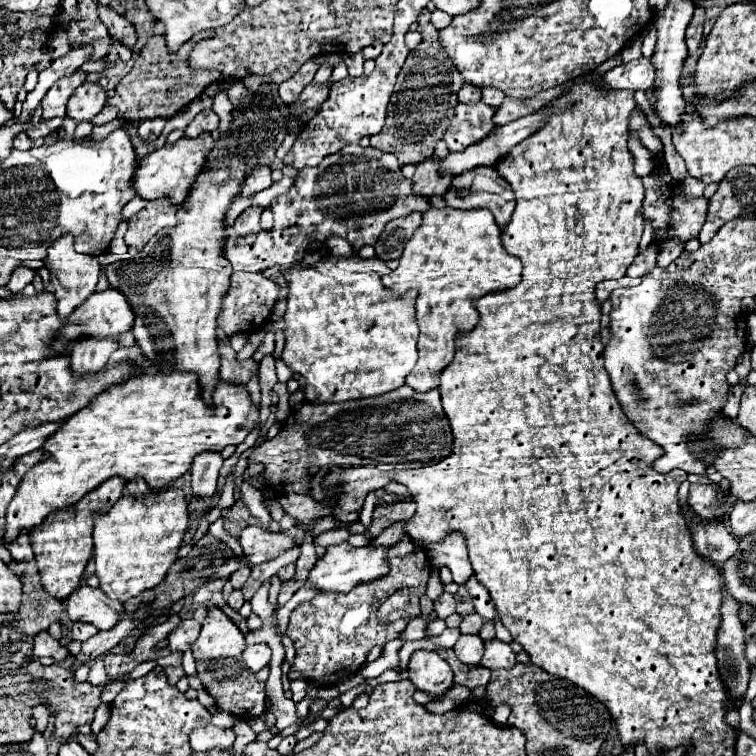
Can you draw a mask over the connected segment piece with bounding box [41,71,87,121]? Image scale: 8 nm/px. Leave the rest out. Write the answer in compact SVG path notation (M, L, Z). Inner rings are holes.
M75 71L63 79L59 79L51 89L49 93L43 97L41 105L43 105L43 121L49 121L53 117L65 117L65 107L67 107L67 101L69 97L75 93L75 89L79 85L85 83L85 71Z

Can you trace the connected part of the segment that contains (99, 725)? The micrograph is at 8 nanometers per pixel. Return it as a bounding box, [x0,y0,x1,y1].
[90,704,110,734]

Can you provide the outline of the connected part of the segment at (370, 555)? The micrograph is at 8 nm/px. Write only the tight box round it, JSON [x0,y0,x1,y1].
[307,541,389,593]

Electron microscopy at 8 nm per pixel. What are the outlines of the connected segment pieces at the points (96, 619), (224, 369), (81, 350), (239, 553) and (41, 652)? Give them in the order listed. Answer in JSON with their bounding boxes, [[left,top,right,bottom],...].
[[67,585,123,629],[219,339,257,385],[71,337,117,377],[209,516,244,558],[33,631,59,657]]

